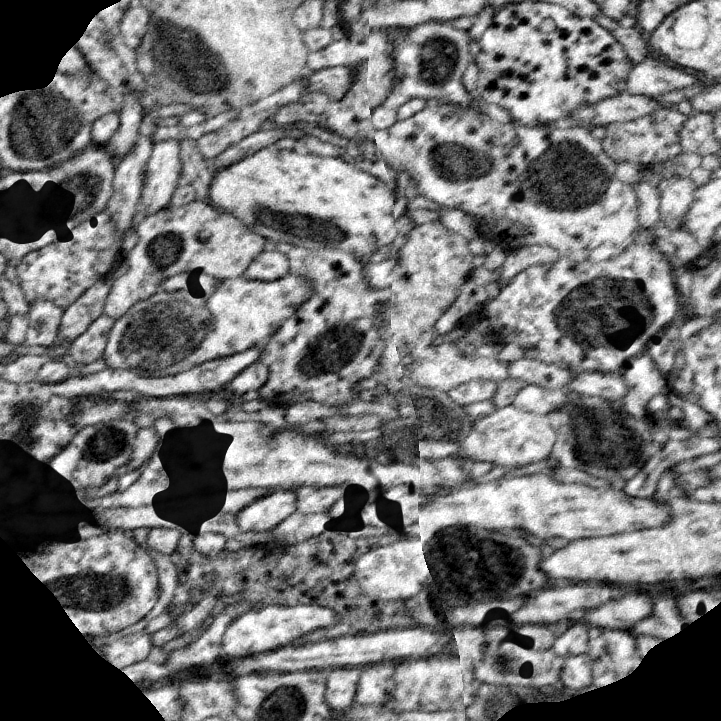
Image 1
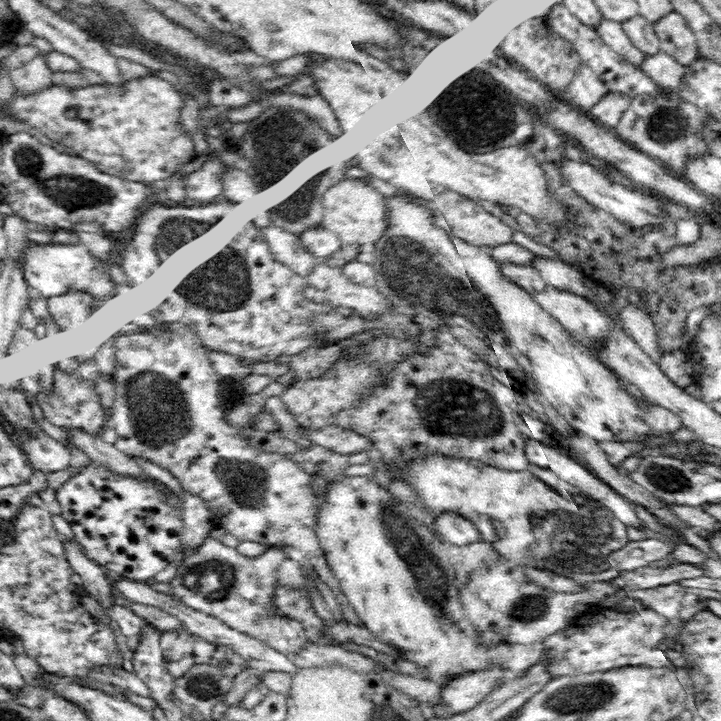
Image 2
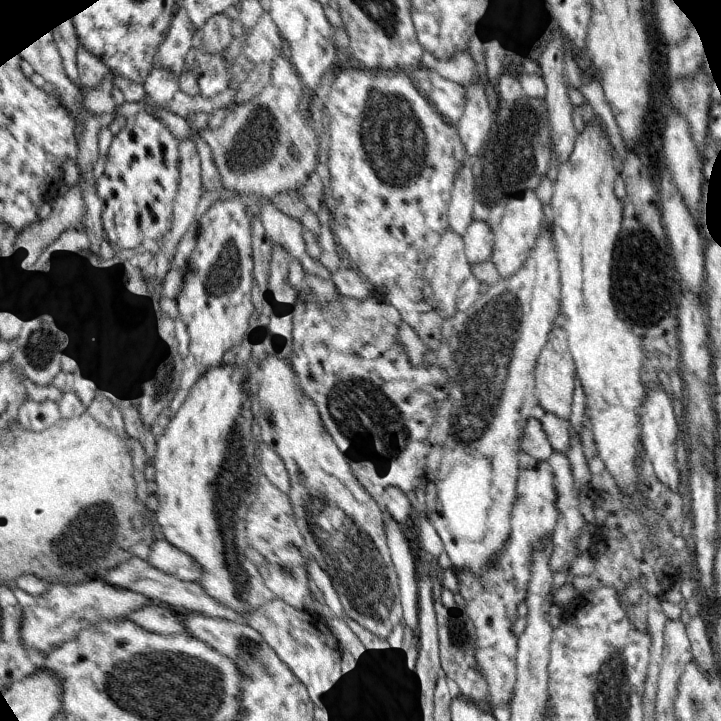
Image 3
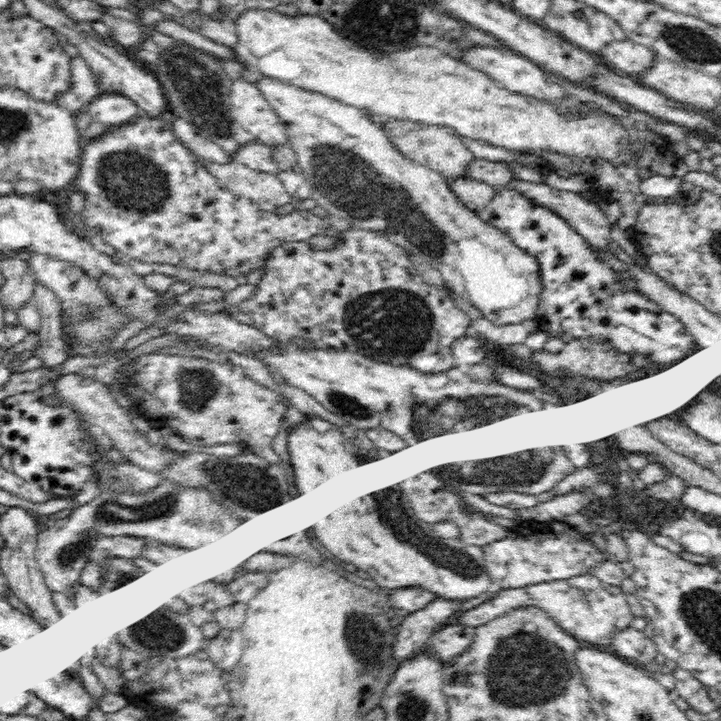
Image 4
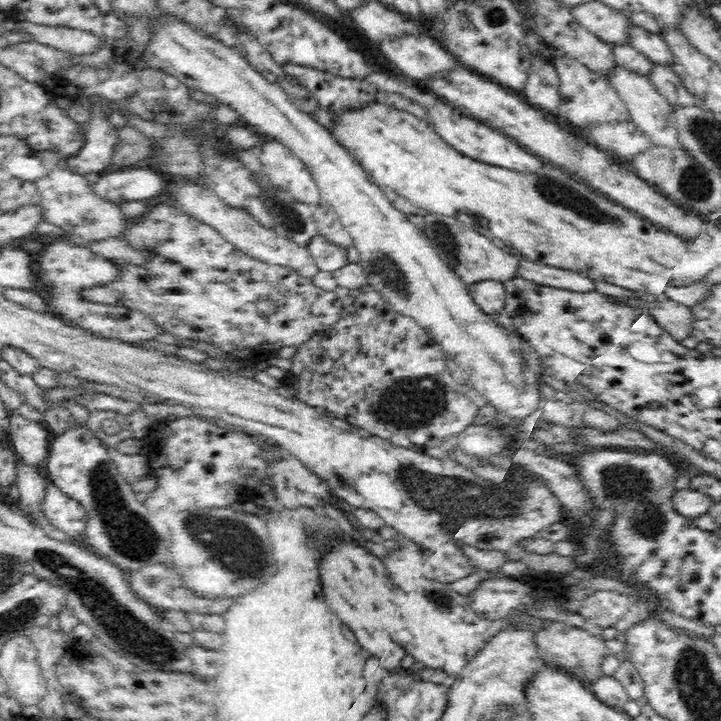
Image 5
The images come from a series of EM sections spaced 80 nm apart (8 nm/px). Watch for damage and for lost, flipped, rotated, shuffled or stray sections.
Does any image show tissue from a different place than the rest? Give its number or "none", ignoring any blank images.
none

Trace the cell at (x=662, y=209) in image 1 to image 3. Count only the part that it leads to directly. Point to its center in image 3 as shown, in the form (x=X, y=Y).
(x=263, y=44)

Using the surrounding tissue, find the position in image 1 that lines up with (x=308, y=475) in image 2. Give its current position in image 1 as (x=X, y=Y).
(x=407, y=196)

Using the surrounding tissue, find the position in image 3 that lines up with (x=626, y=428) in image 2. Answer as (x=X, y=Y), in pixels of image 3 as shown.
(x=479, y=584)

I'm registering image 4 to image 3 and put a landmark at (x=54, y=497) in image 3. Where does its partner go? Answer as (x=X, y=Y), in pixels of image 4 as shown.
(x=318, y=660)

